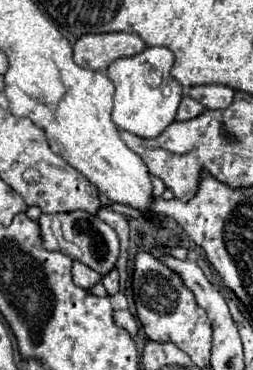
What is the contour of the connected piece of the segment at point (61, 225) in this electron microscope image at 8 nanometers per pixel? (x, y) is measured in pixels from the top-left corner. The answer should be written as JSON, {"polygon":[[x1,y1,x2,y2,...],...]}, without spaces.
{"polygon":[[82,210,66,212,66,214,42,214,38,220,38,226,42,234,42,244,46,250,62,252,72,260,78,260,88,268,96,270,100,276,106,276,110,270,114,270,120,254,118,234,100,218,86,214]]}

